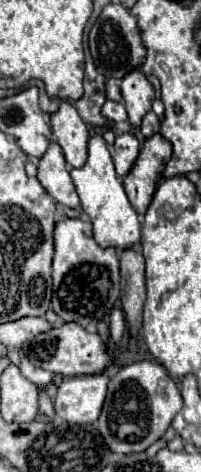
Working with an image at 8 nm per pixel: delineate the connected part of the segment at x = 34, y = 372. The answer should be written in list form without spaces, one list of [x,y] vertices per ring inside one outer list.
[[[21,352],[21,374],[23,374],[25,378],[29,378],[33,384],[37,384],[39,388],[45,388],[45,386],[49,386],[49,384],[55,382],[55,374],[47,372],[47,370],[43,370],[43,368],[33,366],[33,364],[23,356],[23,352]]]

